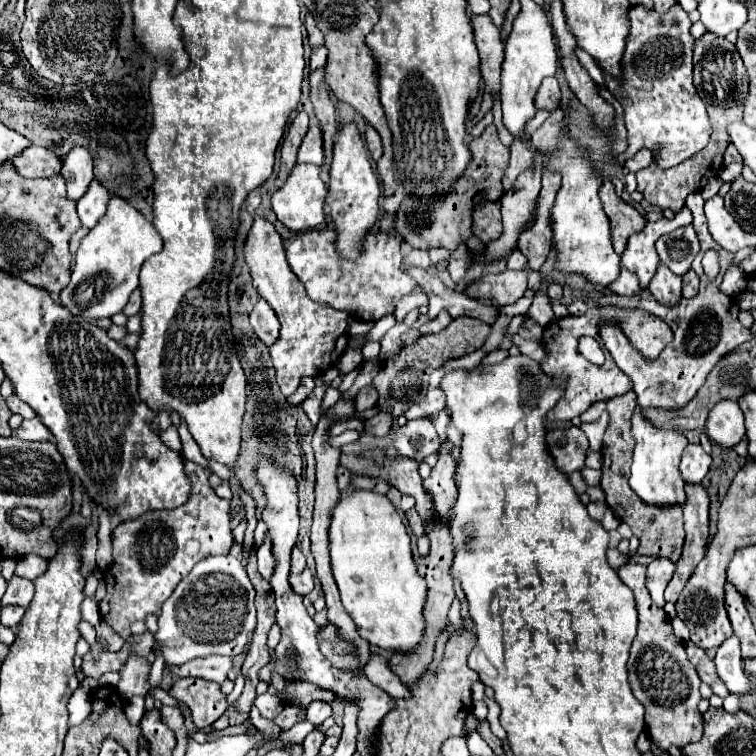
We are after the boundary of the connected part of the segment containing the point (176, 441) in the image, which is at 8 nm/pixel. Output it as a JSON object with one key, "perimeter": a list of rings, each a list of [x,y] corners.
{"perimeter":[[[172,425],[172,427],[168,427],[166,431],[162,431],[162,433],[160,433],[160,439],[162,439],[170,449],[174,449],[174,451],[178,451],[178,453],[180,453],[180,449],[182,449],[182,441],[180,441],[178,431],[176,431],[176,427],[174,427],[174,425]]]}

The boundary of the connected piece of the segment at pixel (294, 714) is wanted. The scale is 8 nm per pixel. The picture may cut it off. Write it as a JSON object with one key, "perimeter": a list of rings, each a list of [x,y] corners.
{"perimeter":[[[286,705],[283,711],[274,719],[274,722],[281,728],[281,730],[287,731],[300,722],[300,711],[300,706]]]}

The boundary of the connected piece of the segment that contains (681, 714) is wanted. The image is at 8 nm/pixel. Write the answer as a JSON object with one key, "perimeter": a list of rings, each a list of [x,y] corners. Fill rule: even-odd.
{"perimeter":[[[626,563],[618,571],[618,577],[634,591],[638,609],[638,635],[632,641],[628,659],[628,681],[636,699],[646,707],[646,727],[662,749],[672,745],[682,747],[700,741],[704,733],[704,717],[698,713],[696,705],[700,701],[700,679],[696,669],[686,657],[686,645],[672,633],[670,619],[664,609],[656,607],[644,585],[646,567],[636,563]]]}

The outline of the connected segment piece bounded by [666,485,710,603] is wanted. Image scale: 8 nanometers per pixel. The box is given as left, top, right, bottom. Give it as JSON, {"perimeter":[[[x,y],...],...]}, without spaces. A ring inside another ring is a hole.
{"perimeter":[[[686,485],[688,501],[684,505],[684,529],[686,541],[680,561],[676,563],[674,577],[666,587],[666,601],[674,603],[680,589],[686,585],[692,569],[702,561],[702,553],[708,545],[708,505],[710,497],[702,485]]]}

